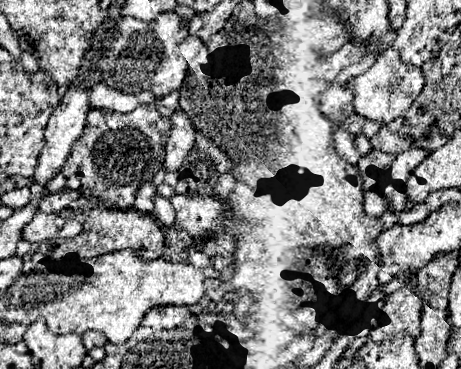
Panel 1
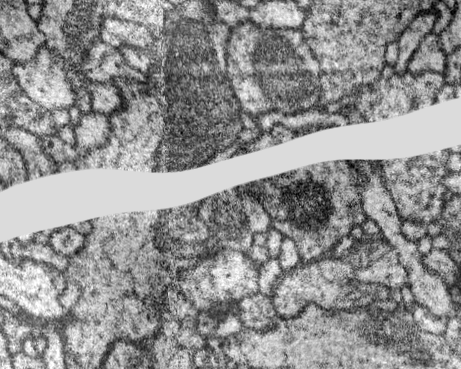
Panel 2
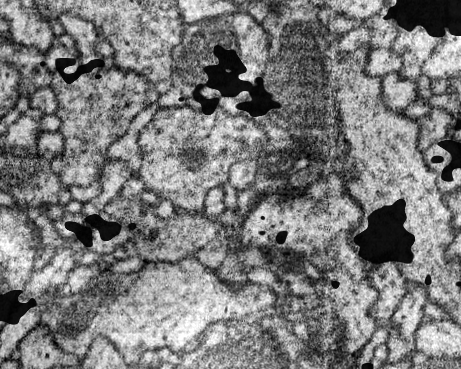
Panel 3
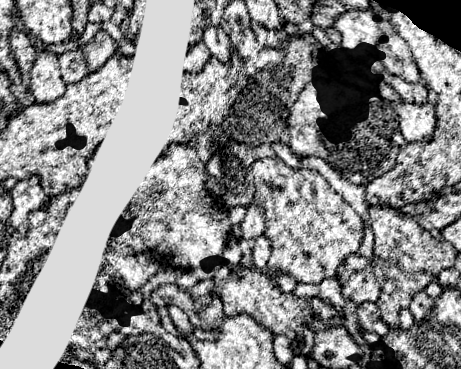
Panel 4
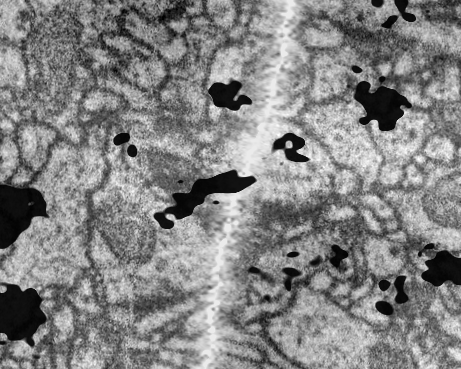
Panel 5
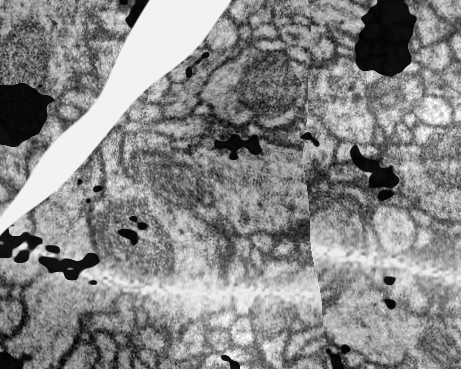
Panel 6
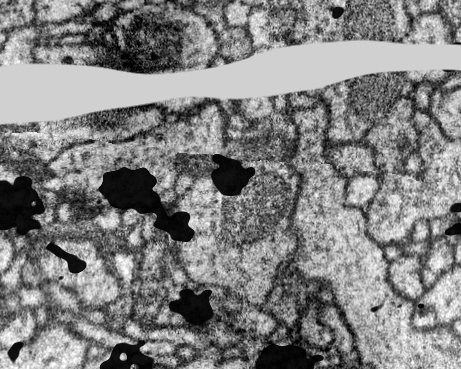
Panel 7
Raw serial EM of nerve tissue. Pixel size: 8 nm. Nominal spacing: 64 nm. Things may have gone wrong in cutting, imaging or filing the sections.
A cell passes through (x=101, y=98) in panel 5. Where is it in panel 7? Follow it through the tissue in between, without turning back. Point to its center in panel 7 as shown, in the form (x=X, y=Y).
(x=297, y=99)

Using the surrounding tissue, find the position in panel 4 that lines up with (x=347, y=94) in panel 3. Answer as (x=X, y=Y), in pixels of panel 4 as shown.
(x=222, y=84)

